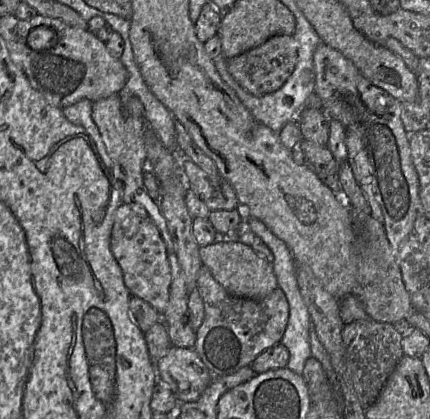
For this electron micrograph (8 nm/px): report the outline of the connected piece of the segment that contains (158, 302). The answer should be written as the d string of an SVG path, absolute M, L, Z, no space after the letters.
M120 204L114 213L110 246L131 296L141 298L160 315L164 314L169 301L171 267L166 245L153 221L147 216L135 213L129 205Z

